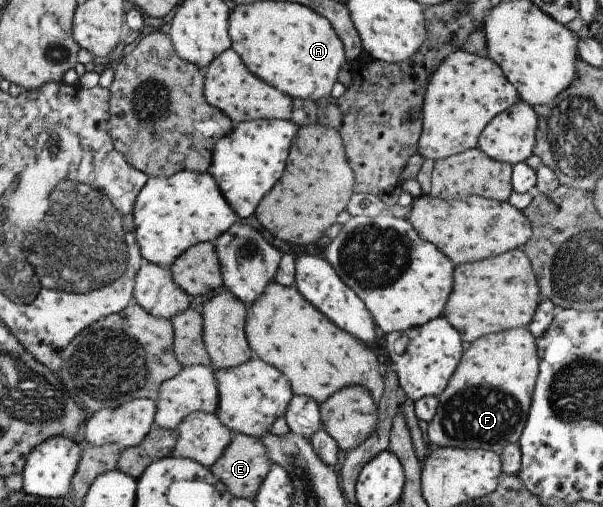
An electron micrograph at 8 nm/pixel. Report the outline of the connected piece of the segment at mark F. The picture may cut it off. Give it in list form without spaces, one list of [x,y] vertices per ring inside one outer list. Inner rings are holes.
[[[526,327],[510,328],[471,341],[464,346],[446,387],[437,395],[437,406],[427,423],[426,437],[438,447],[485,449],[498,456],[506,445],[517,443],[525,426],[537,371],[535,337]]]

